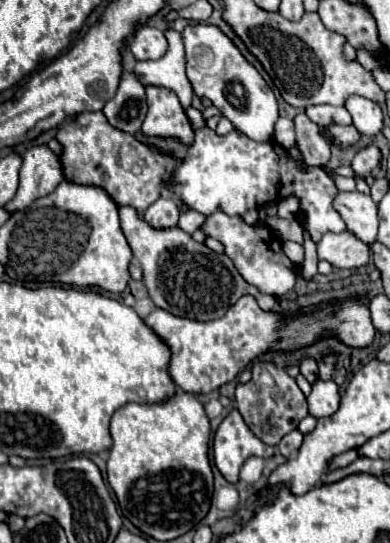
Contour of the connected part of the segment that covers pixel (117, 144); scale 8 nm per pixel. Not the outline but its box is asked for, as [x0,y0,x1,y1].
[55,112,179,216]

